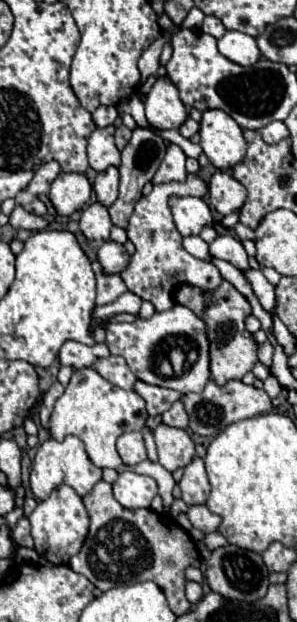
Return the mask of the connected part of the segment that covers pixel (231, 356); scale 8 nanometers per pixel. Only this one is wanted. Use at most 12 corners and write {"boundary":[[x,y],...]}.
{"boundary":[[224,280],[176,302],[206,322],[212,380],[242,380],[258,362],[248,300]]}

